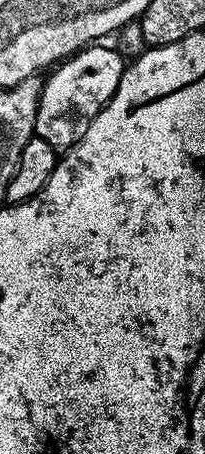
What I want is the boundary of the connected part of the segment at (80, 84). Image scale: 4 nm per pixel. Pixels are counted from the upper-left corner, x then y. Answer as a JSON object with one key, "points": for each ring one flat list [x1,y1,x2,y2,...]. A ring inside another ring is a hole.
{"points":[[93,43,88,47,82,47,73,54,72,57,66,57,44,78,41,86,41,98,39,107,35,115,35,134,51,143,51,147,58,151,70,149,80,137,87,131,91,119,95,119,93,114,93,59,115,59,118,50,113,47,105,46,105,43]]}

